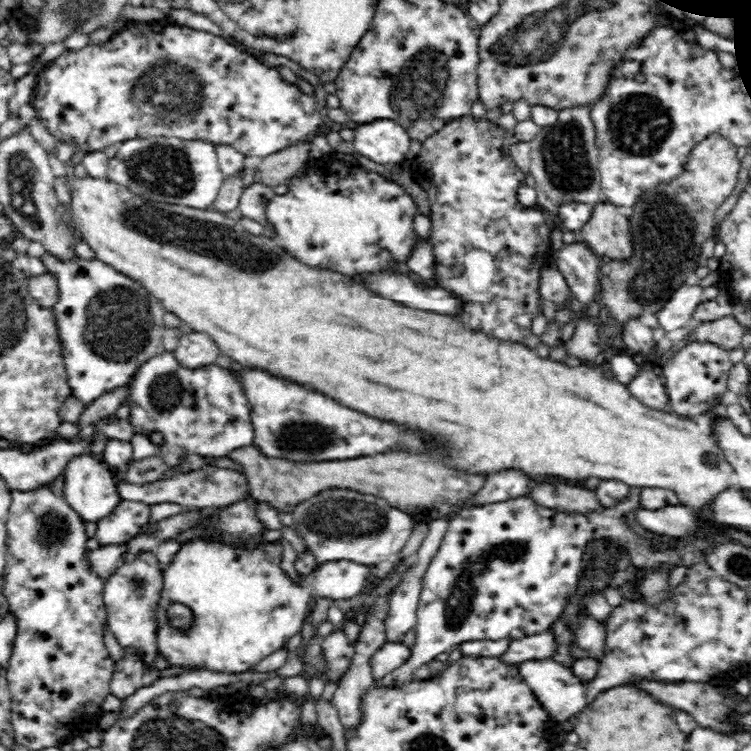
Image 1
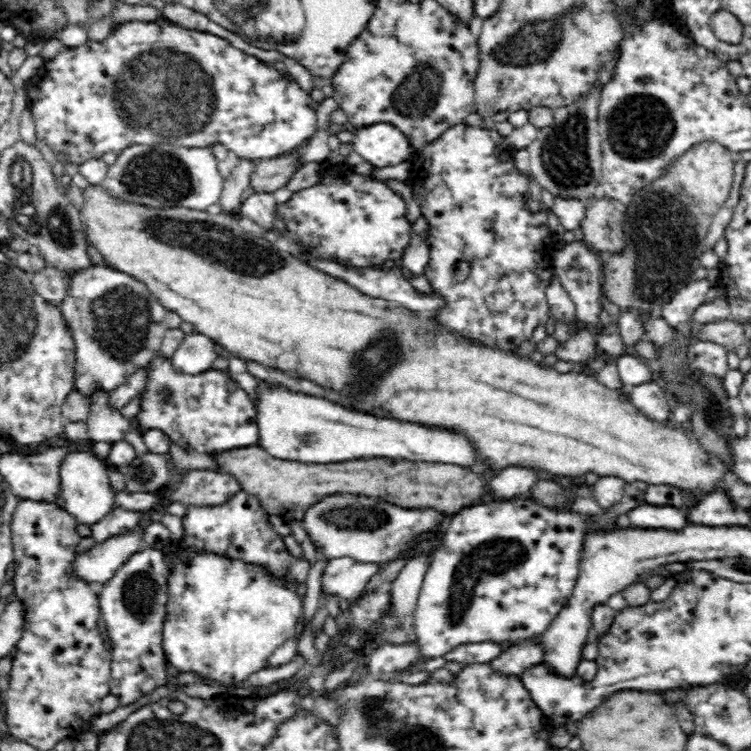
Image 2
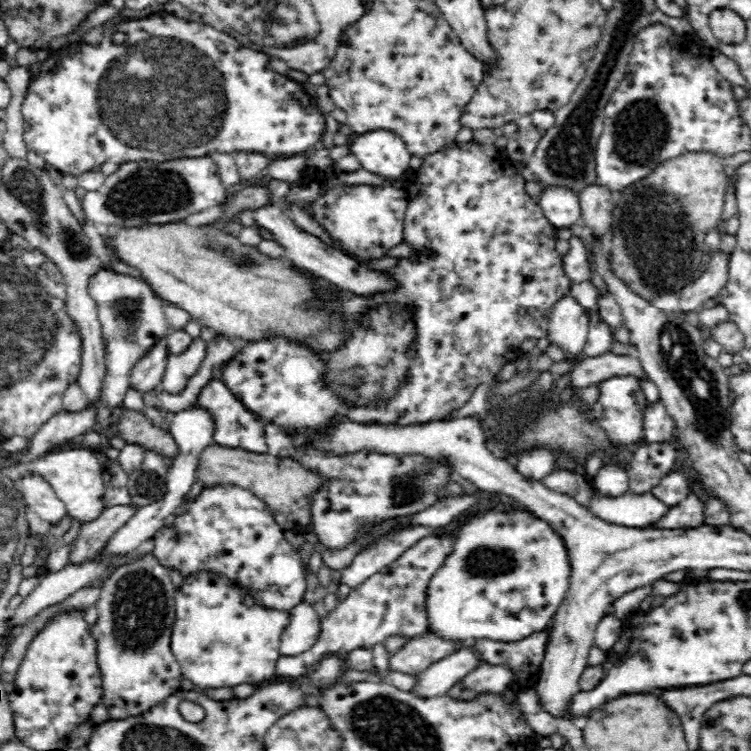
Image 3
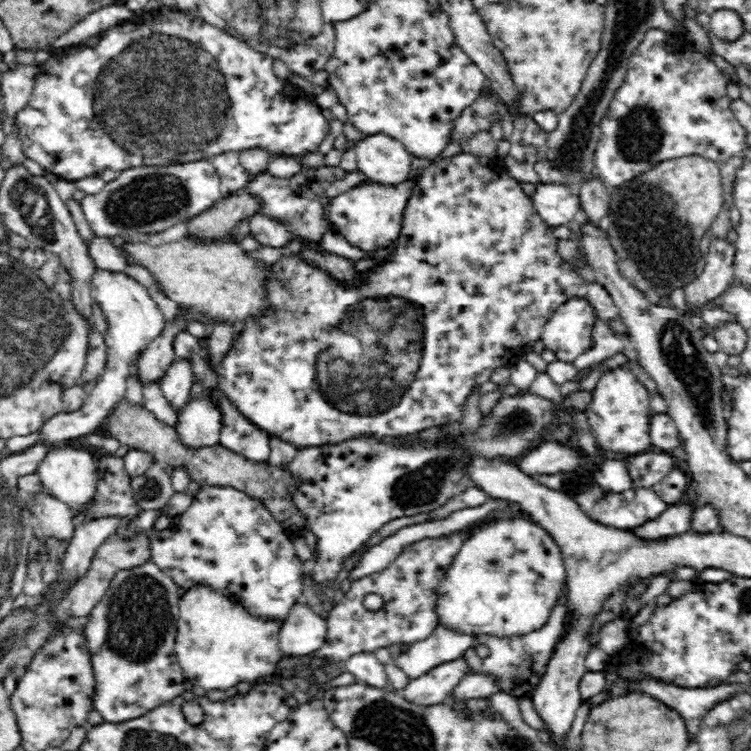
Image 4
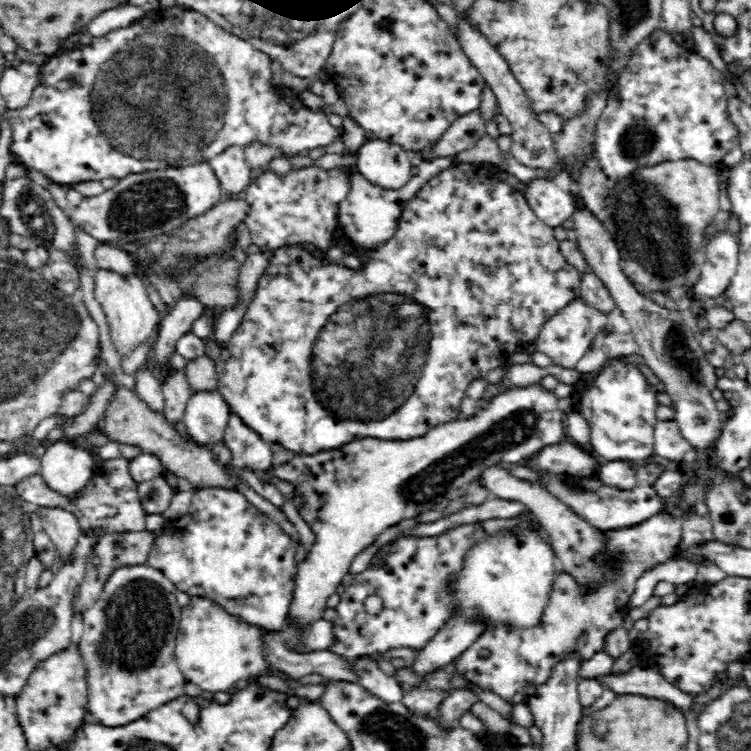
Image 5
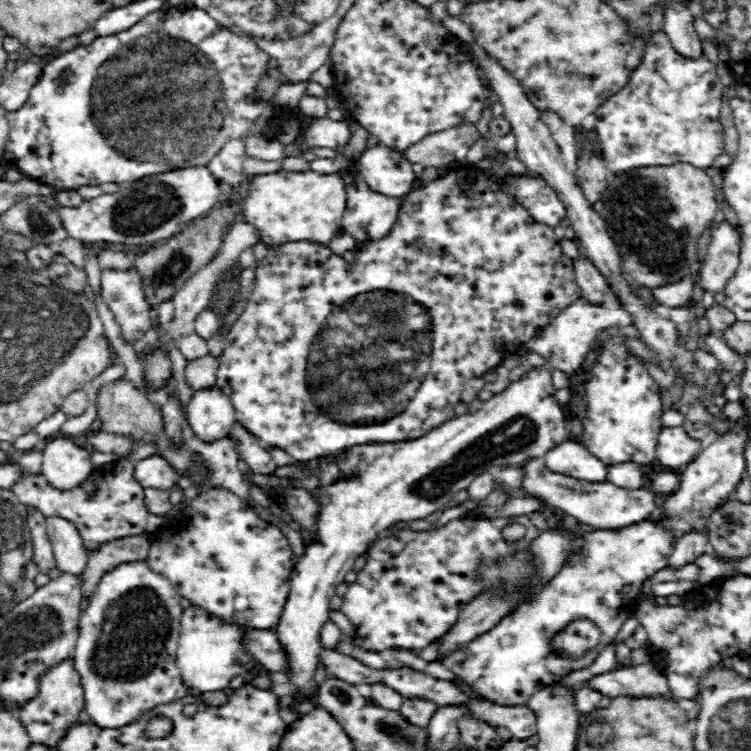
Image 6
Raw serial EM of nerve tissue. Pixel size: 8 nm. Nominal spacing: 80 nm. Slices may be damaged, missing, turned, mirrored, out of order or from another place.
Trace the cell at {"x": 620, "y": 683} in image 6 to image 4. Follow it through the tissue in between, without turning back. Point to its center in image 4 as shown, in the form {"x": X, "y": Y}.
{"x": 693, "y": 704}

